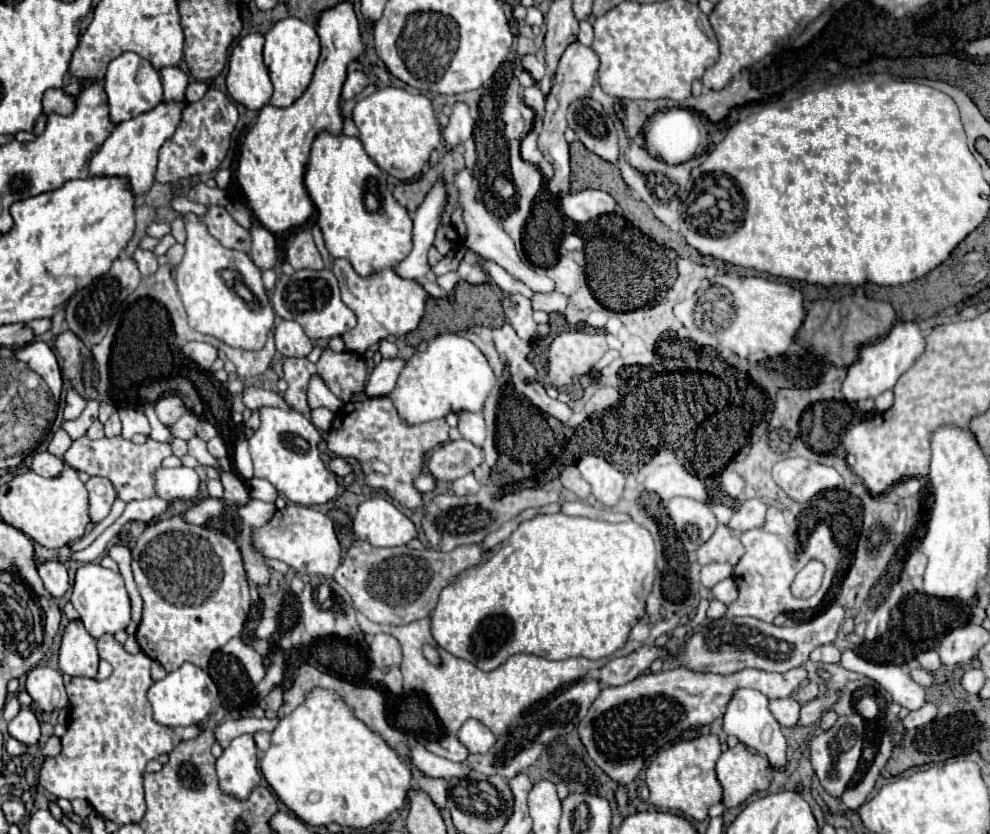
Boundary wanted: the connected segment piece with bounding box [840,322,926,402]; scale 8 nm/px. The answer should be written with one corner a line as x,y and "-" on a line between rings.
898,322
886,338
860,346
858,360
848,368
848,376
842,382
840,392
844,394
846,402
858,402
866,398
876,398
878,394
892,390
896,380
916,362
918,354
922,354
926,342
916,322

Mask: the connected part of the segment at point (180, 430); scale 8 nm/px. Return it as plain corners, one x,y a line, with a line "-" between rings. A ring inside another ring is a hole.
184,412
184,414
180,416
180,420
170,426
170,430
172,430
172,434
174,434
176,438
188,440
188,438
192,438
192,436
196,434
196,424
198,424
198,418
196,418
192,412

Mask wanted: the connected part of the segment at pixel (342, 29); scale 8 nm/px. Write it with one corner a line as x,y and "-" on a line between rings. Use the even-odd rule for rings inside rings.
340,2
322,14
318,36
322,54
308,90
290,108
274,108
272,104
264,106
254,128
246,134
240,152
240,164
236,170
238,184
246,194
254,218
272,234
282,234
304,224
314,212
314,204
304,186
310,146
318,130
330,130
332,134
342,132
340,92
346,80
346,68
364,52
360,24
350,2

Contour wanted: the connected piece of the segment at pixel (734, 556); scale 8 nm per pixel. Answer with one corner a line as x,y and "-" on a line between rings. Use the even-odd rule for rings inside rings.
720,524
716,528
716,532
712,534
712,538
706,544
702,544
696,554
698,554
698,562
702,566
710,564
710,562
736,564
744,554
744,546
738,540
738,534
734,530

